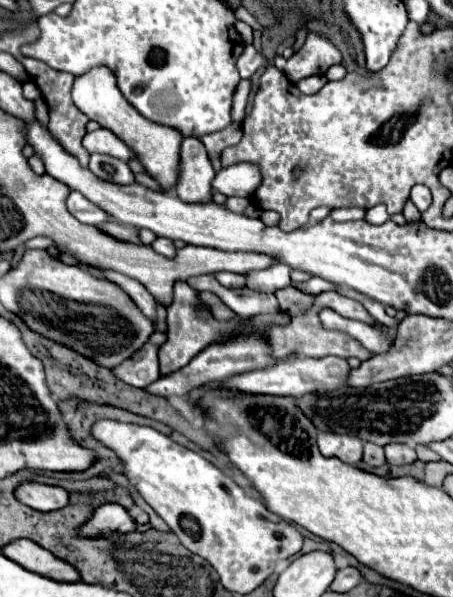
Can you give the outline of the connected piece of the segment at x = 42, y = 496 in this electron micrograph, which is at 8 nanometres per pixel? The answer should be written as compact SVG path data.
M22 481L16 491L16 499L38 511L62 509L68 503L68 491L56 485L44 485L38 481Z

